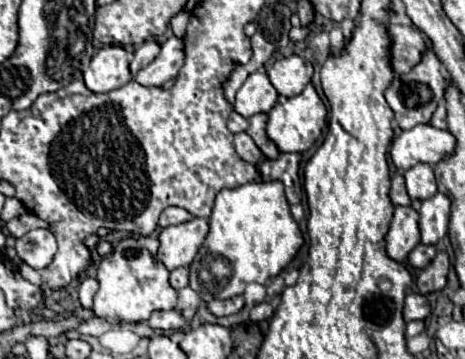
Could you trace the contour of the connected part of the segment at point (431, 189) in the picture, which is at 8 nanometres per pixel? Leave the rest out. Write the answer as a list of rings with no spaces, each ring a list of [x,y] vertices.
[[[416,164],[414,168],[406,170],[406,192],[412,200],[426,200],[434,196],[436,190],[436,178],[428,164]]]

